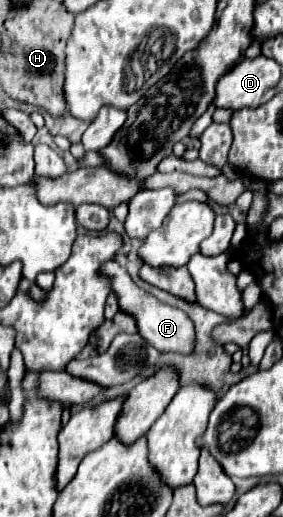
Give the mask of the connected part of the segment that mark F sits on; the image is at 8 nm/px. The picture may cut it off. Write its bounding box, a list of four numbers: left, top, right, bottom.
[101,262,195,356]

